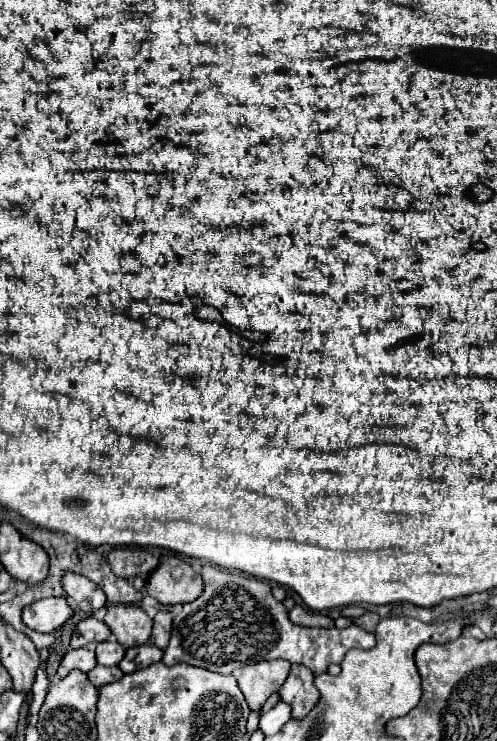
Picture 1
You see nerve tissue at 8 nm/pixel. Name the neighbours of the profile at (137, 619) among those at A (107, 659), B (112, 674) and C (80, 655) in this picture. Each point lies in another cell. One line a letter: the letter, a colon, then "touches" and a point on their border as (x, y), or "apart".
A: touches (119, 642)
B: apart
C: apart

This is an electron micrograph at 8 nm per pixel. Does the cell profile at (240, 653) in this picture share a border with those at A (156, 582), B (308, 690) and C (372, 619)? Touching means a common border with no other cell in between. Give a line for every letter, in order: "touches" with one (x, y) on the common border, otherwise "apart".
A: touches (202, 589)
B: touches (306, 666)
C: touches (362, 627)

